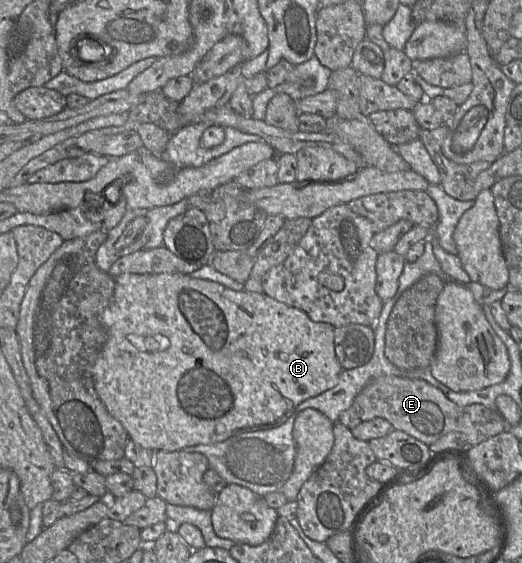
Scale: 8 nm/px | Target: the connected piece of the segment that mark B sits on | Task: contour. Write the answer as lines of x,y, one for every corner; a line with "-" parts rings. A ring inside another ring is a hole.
124,273
114,281
113,299
101,316
107,340
97,356
92,376
95,390
108,412
122,424
129,439
145,449
174,452
195,445
220,443
241,433
278,427
287,421
300,403
333,388
339,381
343,368
335,354
335,328
329,323
314,322
300,309
265,293
234,291
217,282
178,273

